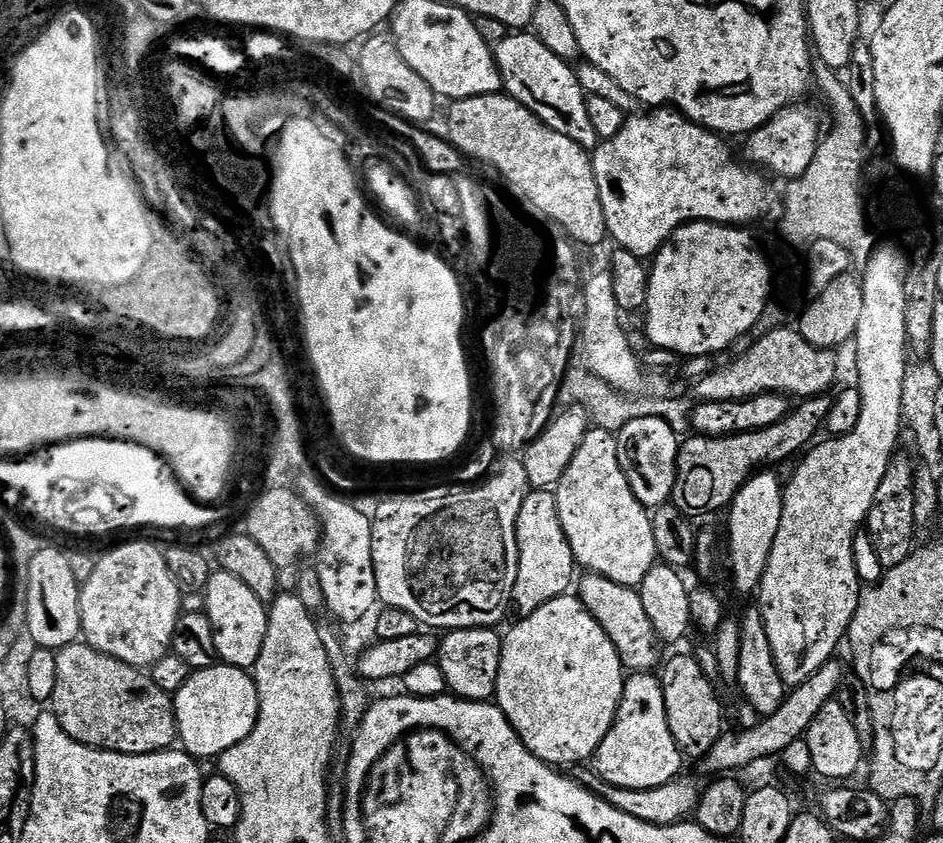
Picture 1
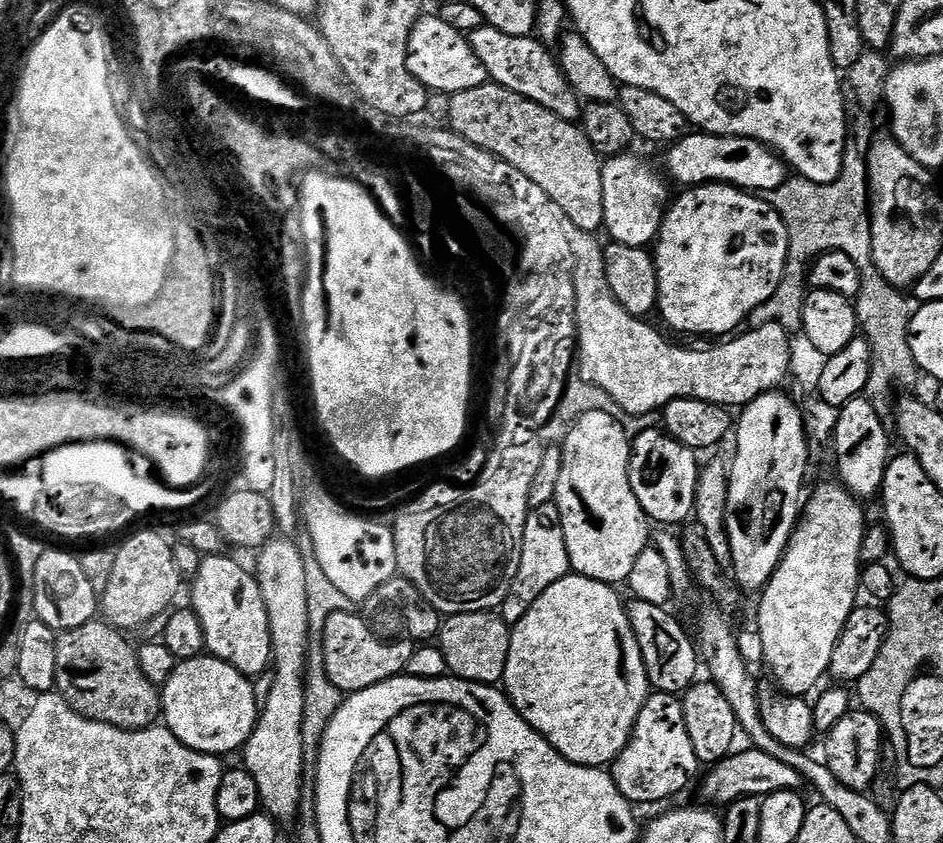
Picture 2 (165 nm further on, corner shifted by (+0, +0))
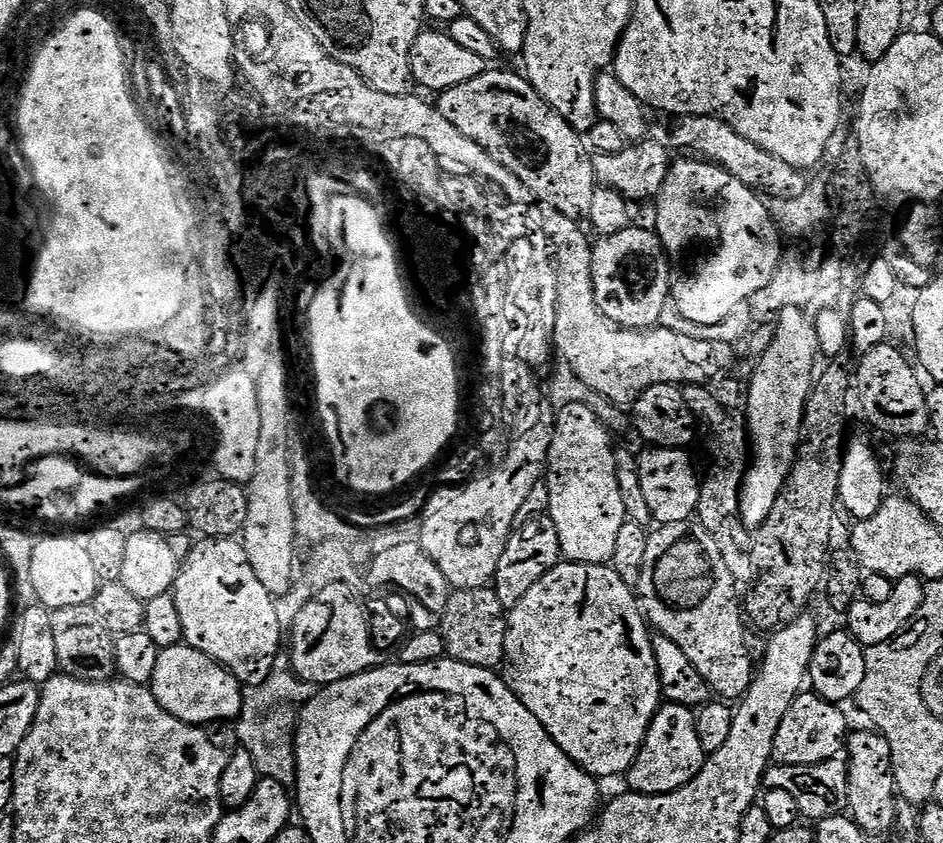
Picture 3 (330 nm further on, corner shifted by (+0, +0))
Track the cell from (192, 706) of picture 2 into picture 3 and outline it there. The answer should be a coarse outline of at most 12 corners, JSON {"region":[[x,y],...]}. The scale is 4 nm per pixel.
{"region":[[183,642],[160,649],[150,687],[187,724],[232,722],[245,689]]}

